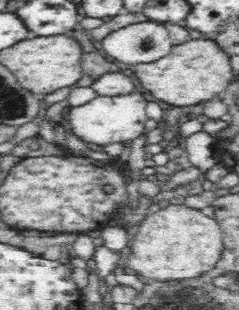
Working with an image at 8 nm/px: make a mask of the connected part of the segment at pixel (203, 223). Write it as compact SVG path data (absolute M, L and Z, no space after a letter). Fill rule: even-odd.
M162 203L162 208L140 224L133 238L126 266L151 282L190 280L210 270L223 247L223 232L213 217L178 203Z

